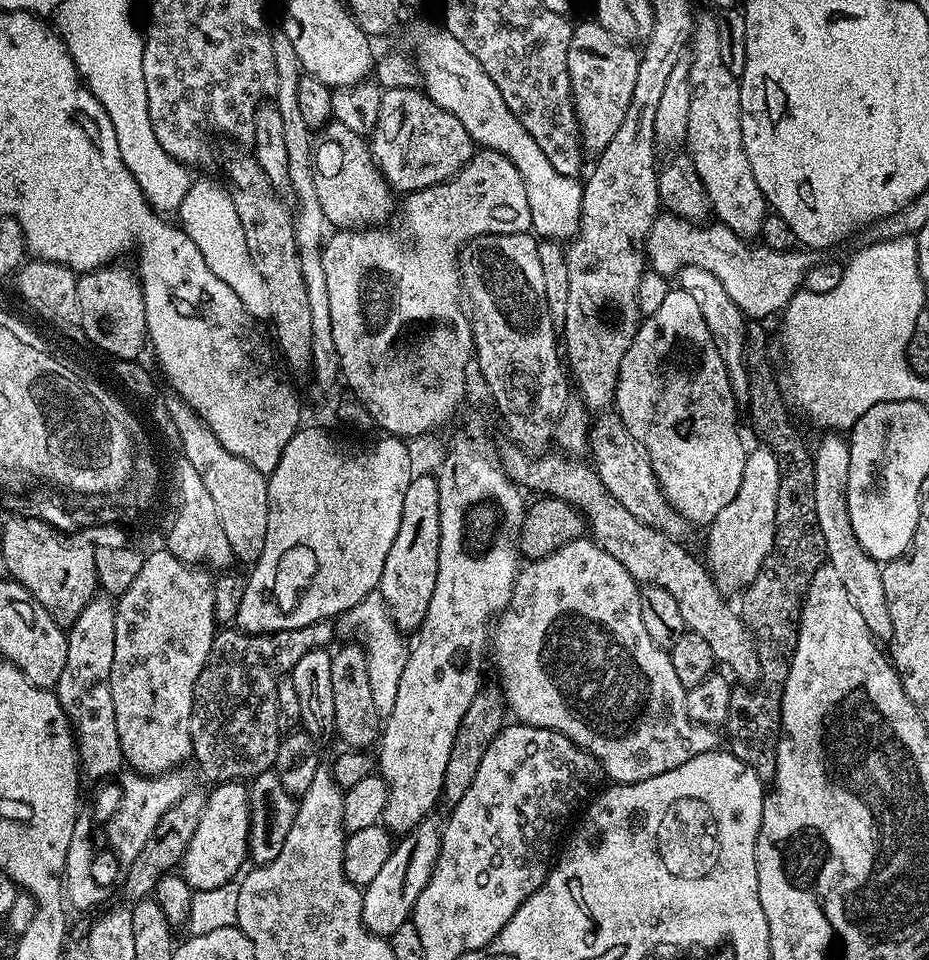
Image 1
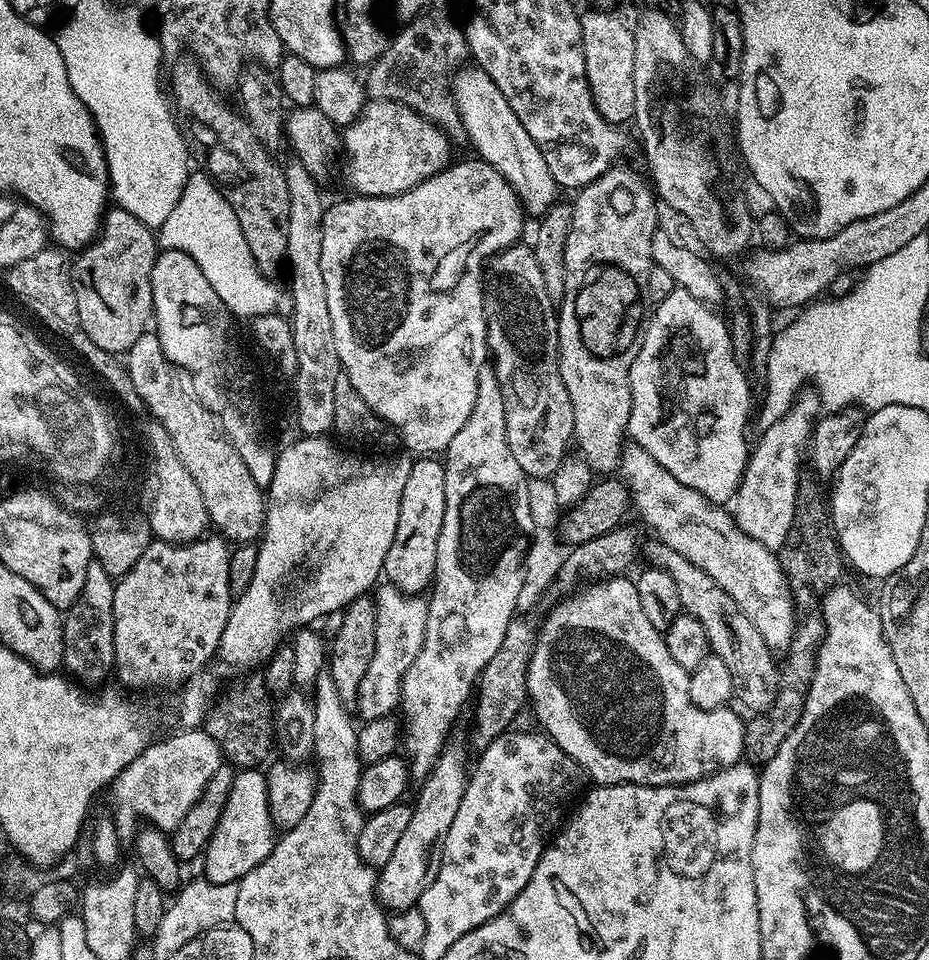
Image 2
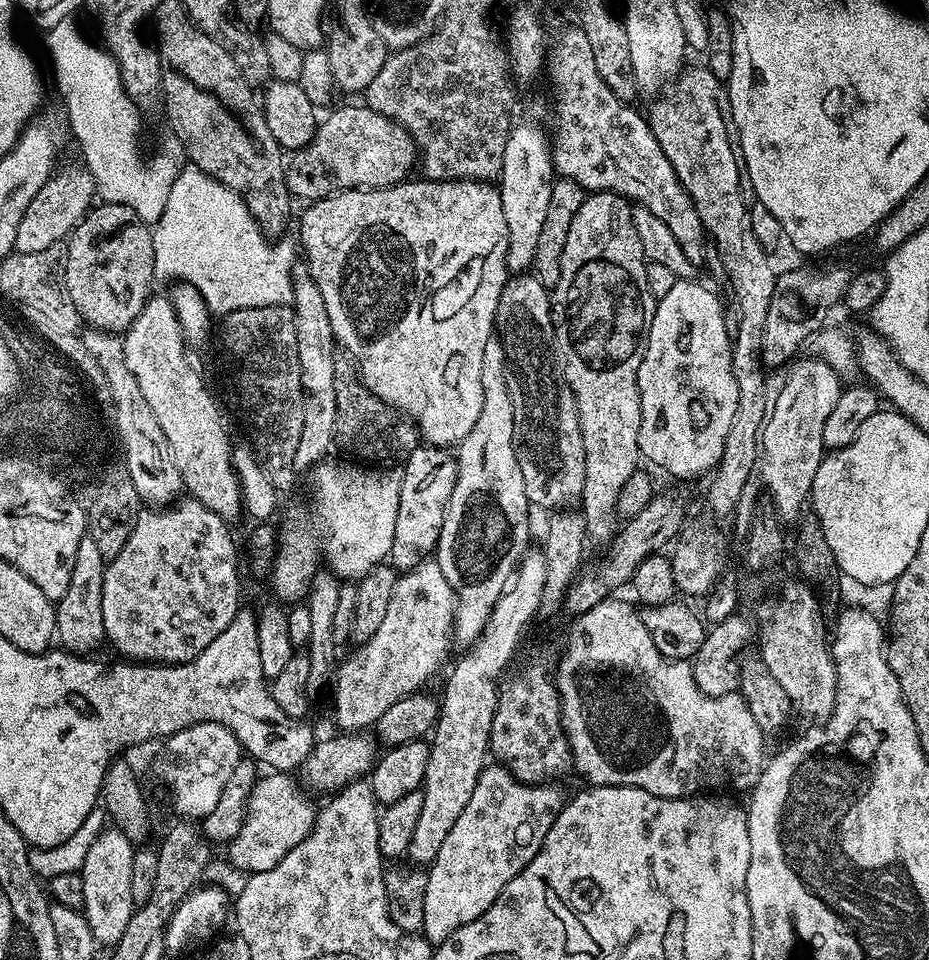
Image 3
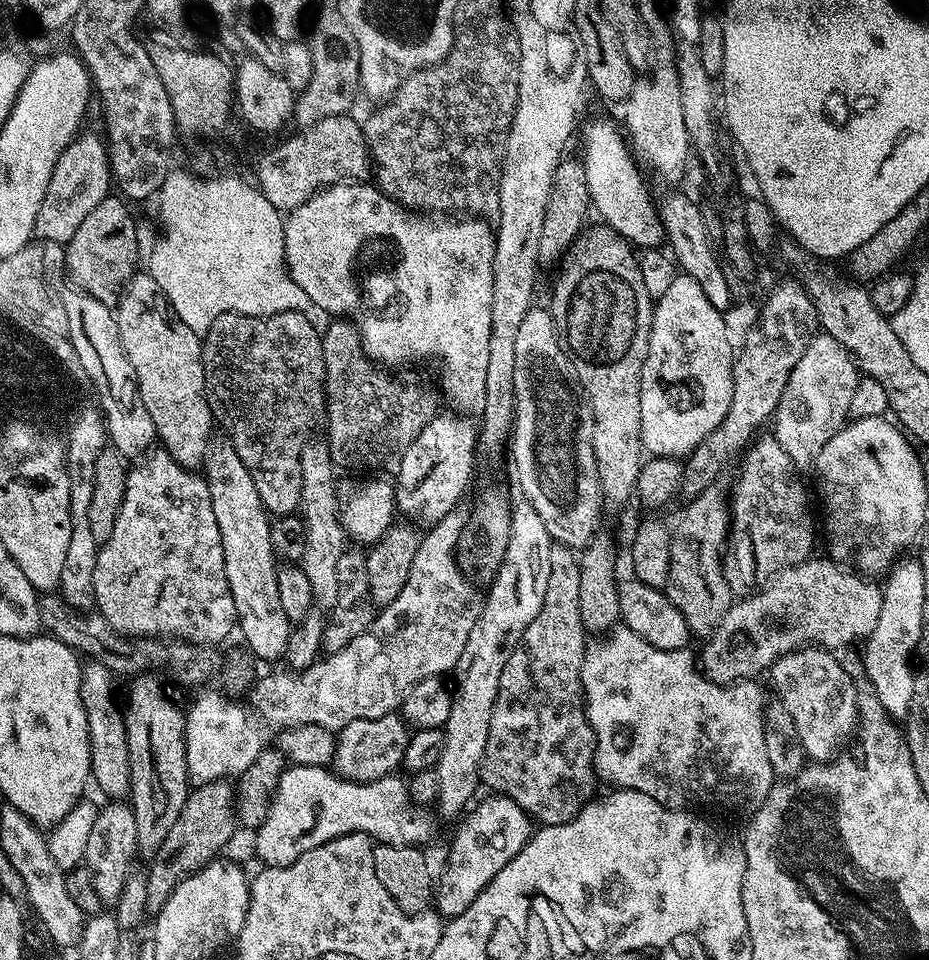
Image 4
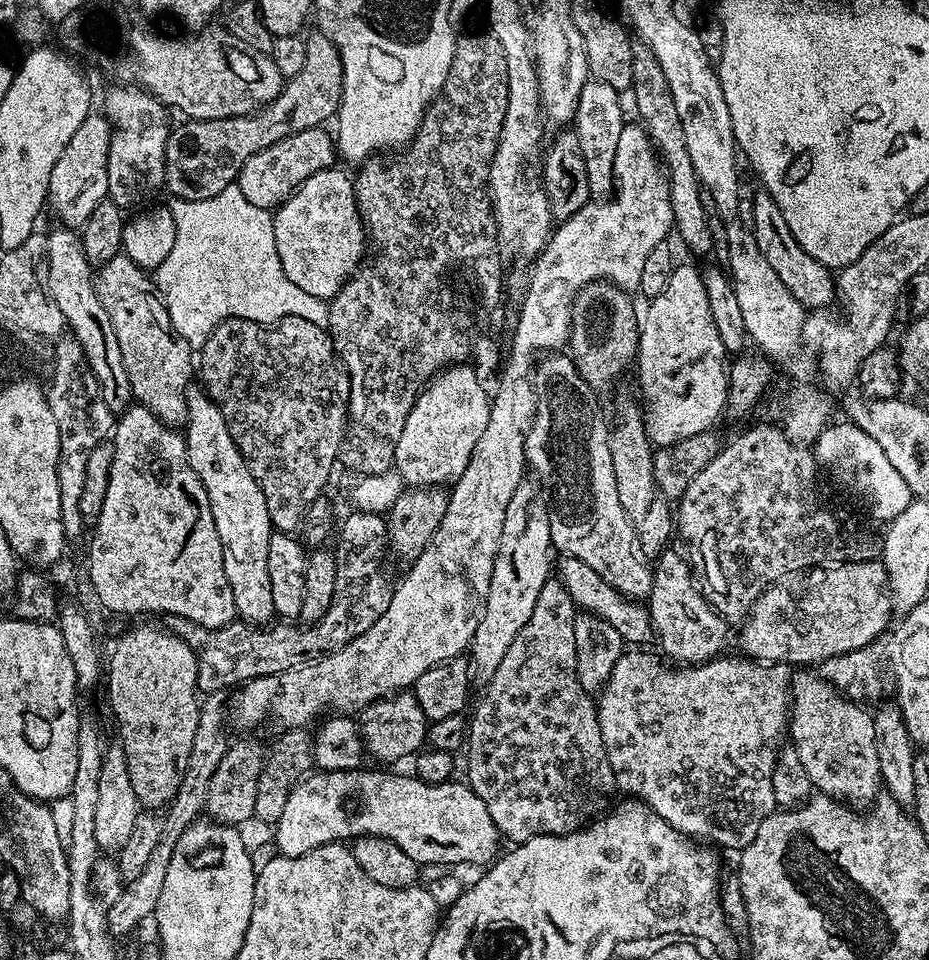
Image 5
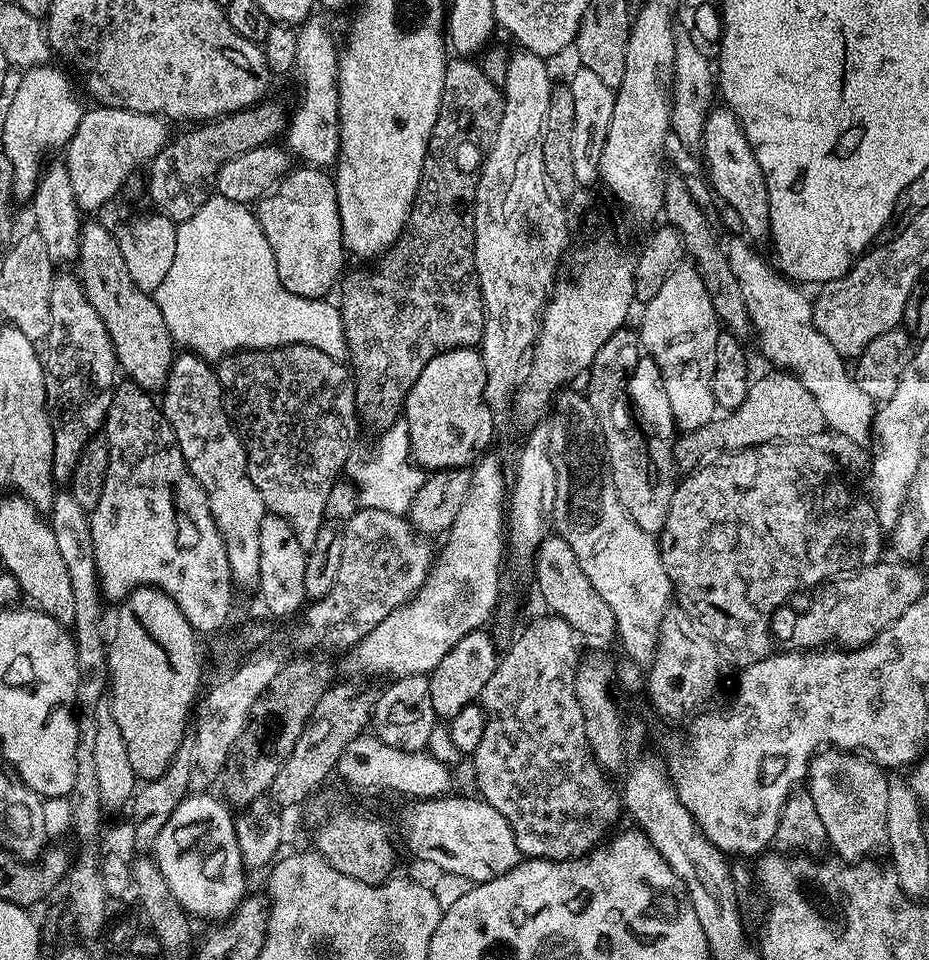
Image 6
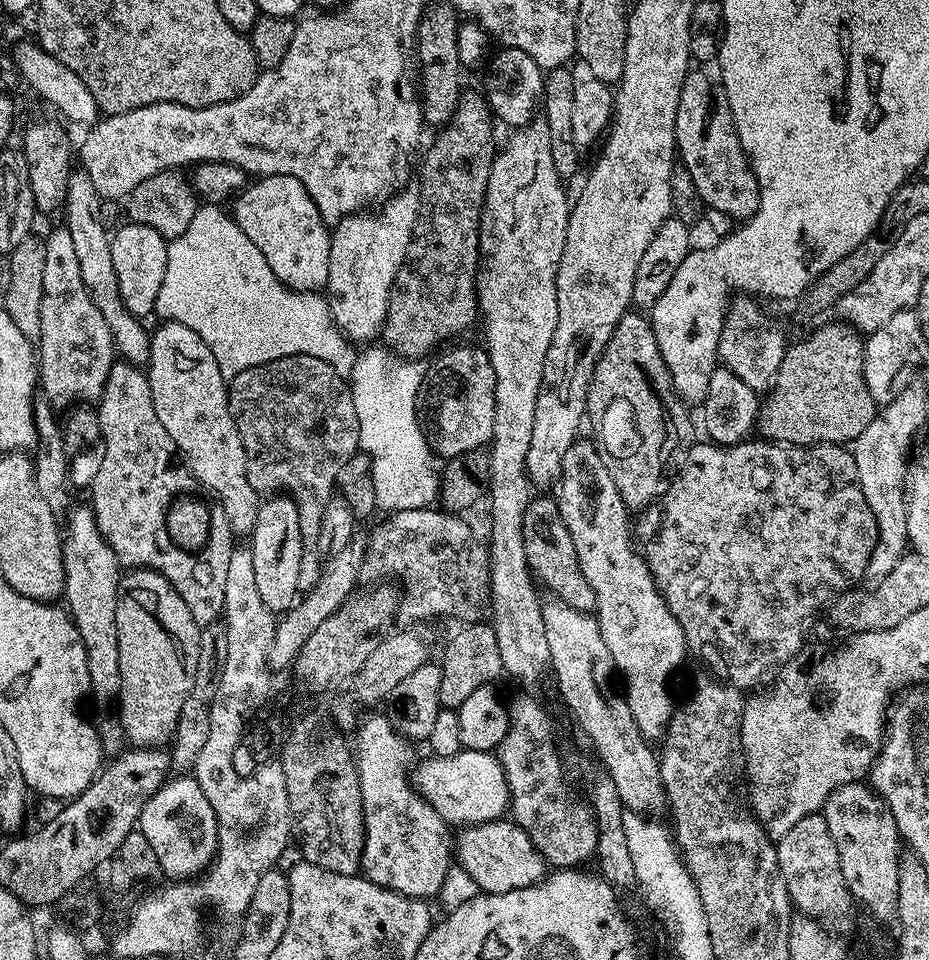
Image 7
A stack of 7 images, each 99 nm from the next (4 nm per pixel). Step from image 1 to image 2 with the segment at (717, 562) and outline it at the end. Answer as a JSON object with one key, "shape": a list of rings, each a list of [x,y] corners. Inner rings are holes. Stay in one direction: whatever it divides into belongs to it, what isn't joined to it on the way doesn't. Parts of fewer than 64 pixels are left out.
{"shape":[[[801,391],[786,415],[778,418],[774,426],[763,429],[759,433],[760,441],[751,445],[748,464],[744,468],[742,482],[730,511],[738,527],[750,538],[762,542],[762,546],[778,550],[786,542],[786,534],[790,534],[799,480],[802,477],[800,455],[803,452],[805,455],[805,445],[812,439],[812,429],[821,412],[822,405],[815,391]]]}

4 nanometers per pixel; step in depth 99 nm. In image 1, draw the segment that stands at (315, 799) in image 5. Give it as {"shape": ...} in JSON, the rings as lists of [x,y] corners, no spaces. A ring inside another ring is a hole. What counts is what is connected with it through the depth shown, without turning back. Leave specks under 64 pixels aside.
{"shape":[[[220,782],[213,788],[216,789],[208,792],[202,818],[198,820],[198,830],[194,832],[194,838],[190,838],[190,846],[186,846],[182,861],[183,878],[197,892],[233,883],[241,875],[240,867],[244,860],[246,864],[249,859],[250,806],[247,787],[240,782]]]}

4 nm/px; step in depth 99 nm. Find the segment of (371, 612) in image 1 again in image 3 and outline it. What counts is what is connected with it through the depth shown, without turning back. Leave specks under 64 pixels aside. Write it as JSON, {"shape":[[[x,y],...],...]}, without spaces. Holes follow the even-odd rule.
{"shape":[[[429,558],[424,560],[416,568],[411,568],[406,573],[397,575],[396,585],[394,586],[394,594],[390,594],[390,607],[386,610],[386,618],[378,626],[378,630],[374,634],[374,638],[370,638],[365,644],[359,645],[348,657],[339,661],[338,667],[334,673],[334,688],[336,684],[336,724],[337,729],[343,730],[348,734],[356,734],[361,730],[371,729],[378,722],[378,718],[382,718],[382,714],[386,714],[386,710],[390,710],[390,706],[394,706],[394,702],[398,702],[402,698],[406,698],[412,692],[419,692],[425,687],[424,684],[436,671],[440,668],[440,663],[448,656],[448,647],[453,647],[454,637],[452,634],[452,626],[456,622],[456,595],[450,586],[450,582],[446,582],[446,574],[442,574],[442,570],[436,565],[435,559]]]}

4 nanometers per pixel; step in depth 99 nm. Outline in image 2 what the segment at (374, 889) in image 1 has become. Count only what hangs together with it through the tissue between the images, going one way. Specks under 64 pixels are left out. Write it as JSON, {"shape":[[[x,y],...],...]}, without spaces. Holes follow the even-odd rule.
{"shape":[[[449,739],[444,745],[438,762],[434,762],[430,774],[419,785],[420,793],[416,800],[411,801],[410,823],[406,825],[406,831],[402,833],[402,838],[386,861],[386,866],[378,870],[376,898],[385,909],[392,912],[417,907],[430,882],[438,878],[438,870],[444,857],[446,834],[450,834],[450,825],[458,814],[458,806],[462,803],[462,794],[466,794],[470,775],[469,749],[463,739],[456,739]]]}

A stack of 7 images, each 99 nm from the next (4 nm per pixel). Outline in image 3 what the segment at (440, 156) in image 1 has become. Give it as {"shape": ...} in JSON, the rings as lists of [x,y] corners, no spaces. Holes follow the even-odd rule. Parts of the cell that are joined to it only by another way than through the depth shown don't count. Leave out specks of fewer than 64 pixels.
{"shape":[[[348,104],[345,108],[333,107],[328,117],[319,121],[316,137],[304,148],[295,149],[287,157],[284,178],[288,191],[297,201],[311,202],[325,200],[341,190],[363,190],[366,188],[388,188],[409,179],[411,168],[418,164],[418,149],[412,135],[401,124],[387,120],[373,108],[361,106],[355,108]]]}

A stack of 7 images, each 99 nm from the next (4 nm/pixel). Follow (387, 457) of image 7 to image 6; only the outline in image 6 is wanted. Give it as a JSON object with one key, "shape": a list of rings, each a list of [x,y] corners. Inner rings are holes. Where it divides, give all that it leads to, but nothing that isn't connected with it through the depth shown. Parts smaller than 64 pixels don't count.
{"shape":[[[403,422],[391,424],[377,436],[380,437],[365,460],[349,459],[346,465],[347,479],[355,484],[363,507],[407,513],[410,502],[414,502],[418,490],[422,490],[422,482],[426,475],[425,469],[412,459],[408,425]]]}

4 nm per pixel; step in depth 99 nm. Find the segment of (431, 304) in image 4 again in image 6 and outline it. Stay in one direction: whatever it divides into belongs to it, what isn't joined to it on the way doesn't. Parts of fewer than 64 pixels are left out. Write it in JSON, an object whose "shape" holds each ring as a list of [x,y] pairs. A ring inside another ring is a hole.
{"shape":[[[315,166],[299,167],[293,167],[255,205],[254,211],[262,226],[262,234],[266,234],[266,242],[270,242],[270,250],[274,250],[274,266],[278,266],[282,286],[286,286],[290,294],[298,294],[302,298],[324,298],[332,287],[332,291],[337,287],[345,271],[346,253],[336,186],[327,171]]]}

